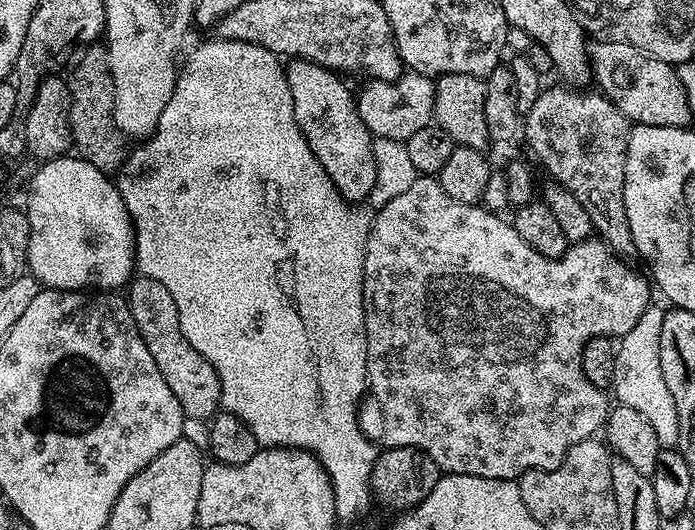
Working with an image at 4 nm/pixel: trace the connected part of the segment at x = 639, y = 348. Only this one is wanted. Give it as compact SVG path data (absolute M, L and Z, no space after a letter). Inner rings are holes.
M650 306L630 326L630 330L619 337L616 349L616 379L614 393L620 404L630 406L630 410L638 410L650 422L654 434L658 434L658 442L665 449L672 450L679 445L678 406L674 406L674 397L666 386L666 378L662 378L662 358L660 357L660 335L662 334L662 318L665 309Z

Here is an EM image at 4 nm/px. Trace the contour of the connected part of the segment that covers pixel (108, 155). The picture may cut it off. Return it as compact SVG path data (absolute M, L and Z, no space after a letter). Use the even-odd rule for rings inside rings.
M100 42L84 45L73 55L67 72L70 126L75 151L81 160L90 162L98 170L106 174L119 173L126 159L126 140L114 122L114 78L110 74L107 47Z

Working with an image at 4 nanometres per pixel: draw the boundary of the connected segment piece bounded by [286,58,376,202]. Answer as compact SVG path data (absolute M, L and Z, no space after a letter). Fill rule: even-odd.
M293 59L286 71L290 98L294 102L294 118L314 158L322 162L322 170L330 174L330 182L334 182L344 200L367 201L375 184L374 137L358 114L354 92L339 80L341 77L333 69L323 68L313 60Z

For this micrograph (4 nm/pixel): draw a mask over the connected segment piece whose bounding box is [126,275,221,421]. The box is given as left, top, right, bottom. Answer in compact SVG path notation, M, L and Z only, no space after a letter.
M137 275L127 285L126 299L134 322L150 350L150 358L154 358L154 366L158 366L162 378L166 378L166 386L174 390L174 398L178 398L178 406L182 406L185 417L207 421L215 416L221 407L218 374L214 366L210 366L210 362L206 362L206 358L186 342L178 326L178 314L174 298L170 298L170 290L166 290L162 282L154 282L154 278Z

